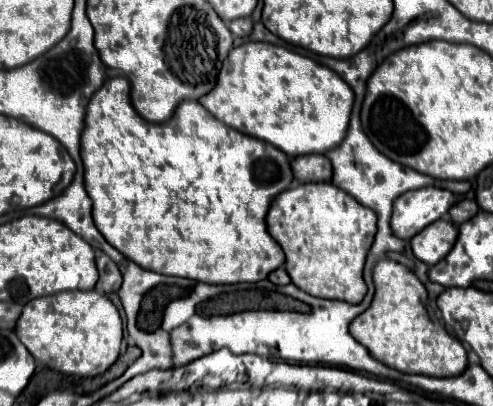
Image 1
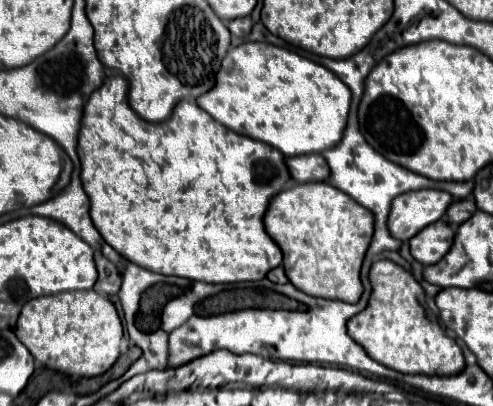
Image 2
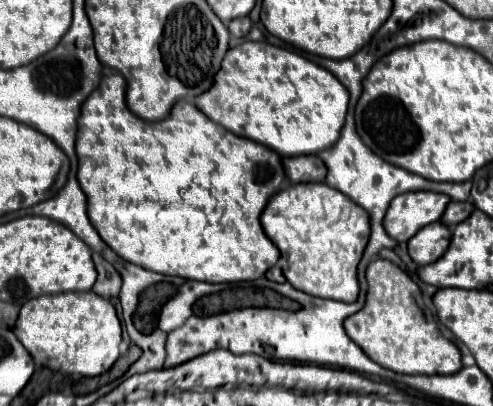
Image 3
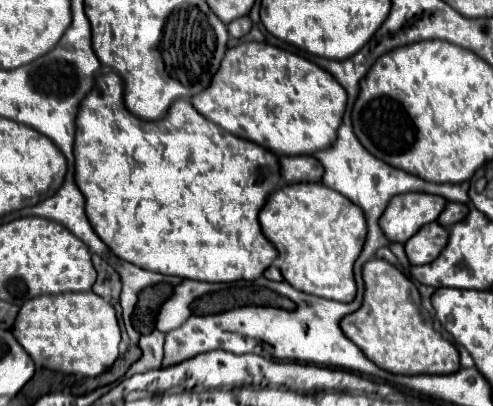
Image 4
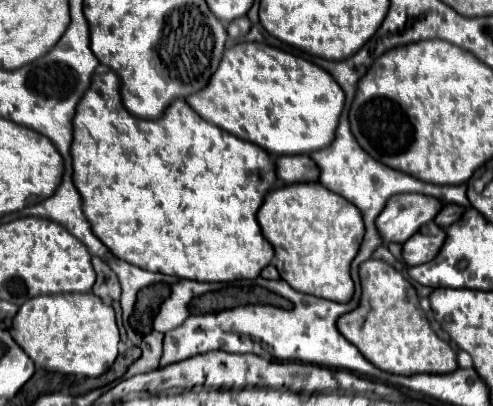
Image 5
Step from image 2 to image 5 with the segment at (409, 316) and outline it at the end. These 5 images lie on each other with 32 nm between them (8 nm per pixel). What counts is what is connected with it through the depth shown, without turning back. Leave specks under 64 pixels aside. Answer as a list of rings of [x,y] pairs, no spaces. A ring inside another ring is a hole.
[[[382,260],[360,264],[362,298],[358,308],[338,318],[338,332],[352,342],[360,354],[376,368],[392,374],[444,374],[458,368],[452,346],[440,340],[422,310],[408,300],[410,282]]]

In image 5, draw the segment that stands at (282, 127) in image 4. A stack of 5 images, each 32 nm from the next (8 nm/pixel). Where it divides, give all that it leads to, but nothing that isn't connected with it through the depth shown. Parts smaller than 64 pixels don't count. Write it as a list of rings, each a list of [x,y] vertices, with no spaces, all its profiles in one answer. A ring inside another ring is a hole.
[[[260,42],[226,48],[212,80],[186,102],[210,124],[248,140],[268,154],[310,154],[334,140],[344,92],[336,80],[308,60]]]

